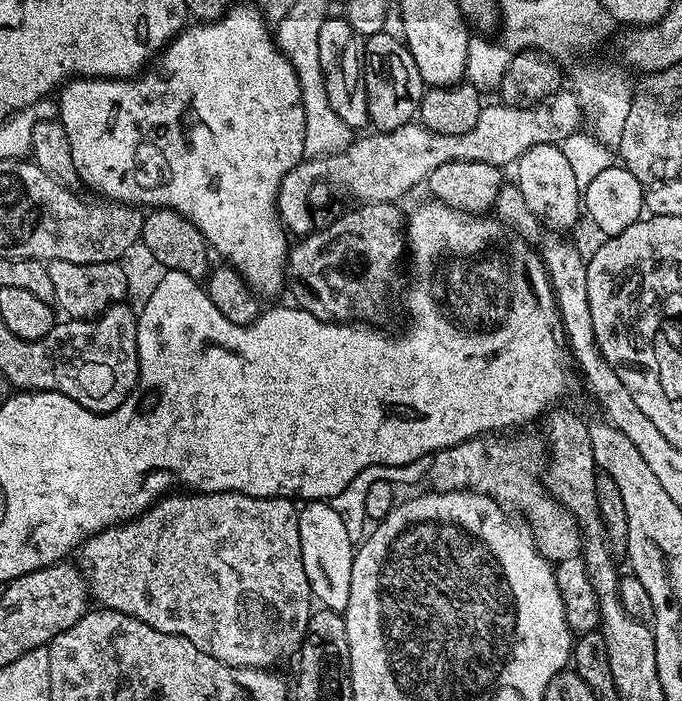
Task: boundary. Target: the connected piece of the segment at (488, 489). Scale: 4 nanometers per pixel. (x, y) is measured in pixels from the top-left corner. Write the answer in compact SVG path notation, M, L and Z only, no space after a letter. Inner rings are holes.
M537 436L510 440L473 438L449 448L441 448L434 455L426 480L432 483L429 485L437 492L481 492L513 513L525 512L532 543L550 562L555 562L581 555L582 533L574 514L570 514L570 510L566 510L546 490L542 479L546 472L546 444Z

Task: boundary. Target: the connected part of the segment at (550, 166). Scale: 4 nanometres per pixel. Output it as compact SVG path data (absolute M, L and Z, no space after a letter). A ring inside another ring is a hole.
M539 144L538 146L530 146L530 150L526 150L526 154L522 154L518 163L515 165L514 182L522 190L522 198L526 198L526 206L530 206L530 210L534 210L534 214L540 219L541 225L545 229L555 230L557 233L564 234L576 224L576 219L582 216L582 192L575 182L573 168L569 165L569 160L563 153L559 144Z

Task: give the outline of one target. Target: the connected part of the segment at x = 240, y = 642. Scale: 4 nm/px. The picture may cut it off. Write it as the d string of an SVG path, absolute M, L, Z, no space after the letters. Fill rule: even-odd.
M188 492L162 496L142 515L94 534L80 545L78 564L86 577L86 587L91 599L98 602L99 607L130 614L154 626L154 630L162 630L166 634L178 634L194 642L198 650L210 654L210 658L218 658L218 662L223 664L229 664L235 668L271 669L276 666L272 664L286 659L287 656L295 657L299 653L300 645L304 643L304 636L308 632L308 619L314 611L314 597L310 590L310 582L306 582L306 570L302 570L303 553L300 545L300 513L291 499L278 496L258 498L241 492Z

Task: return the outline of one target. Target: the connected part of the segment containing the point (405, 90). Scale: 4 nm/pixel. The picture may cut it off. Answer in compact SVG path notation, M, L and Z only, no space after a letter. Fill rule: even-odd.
M385 31L367 37L362 44L362 63L371 127L378 132L389 132L413 123L420 111L420 99L425 94L426 85L403 39Z

